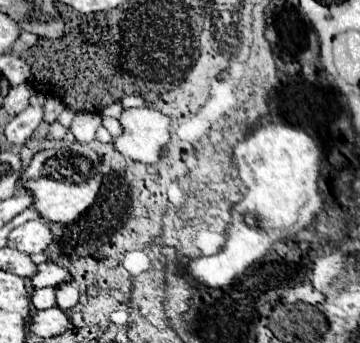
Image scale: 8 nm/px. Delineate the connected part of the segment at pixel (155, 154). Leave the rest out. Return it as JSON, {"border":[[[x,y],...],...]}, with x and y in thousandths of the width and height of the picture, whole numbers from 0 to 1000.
{"border":[[[356,315],[333,338],[344,391],[317,408],[322,437],[367,466],[428,478],[472,420],[472,344],[428,315]]]}

